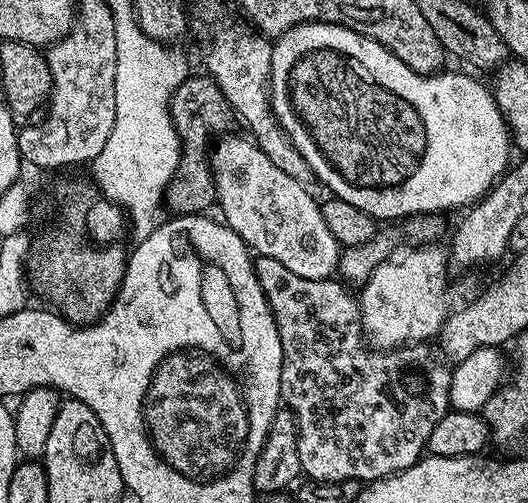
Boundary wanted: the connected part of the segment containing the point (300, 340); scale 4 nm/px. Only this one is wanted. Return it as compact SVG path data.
M259 257L254 263L254 271L260 280L260 288L264 288L264 296L270 305L272 316L276 320L276 328L280 332L282 345L282 371L280 372L281 405L291 410L298 419L298 447L300 448L300 464L302 474L311 482L343 482L356 480L363 484L378 482L401 470L412 468L418 459L423 457L428 436L432 436L432 428L440 424L440 420L451 409L450 405L450 372L451 367L440 357L439 351L430 344L407 344L396 350L379 350L371 348L362 332L362 307L349 285L335 280L333 277L320 280L308 280L304 276L296 276L296 272L284 268L284 264L271 258Z

